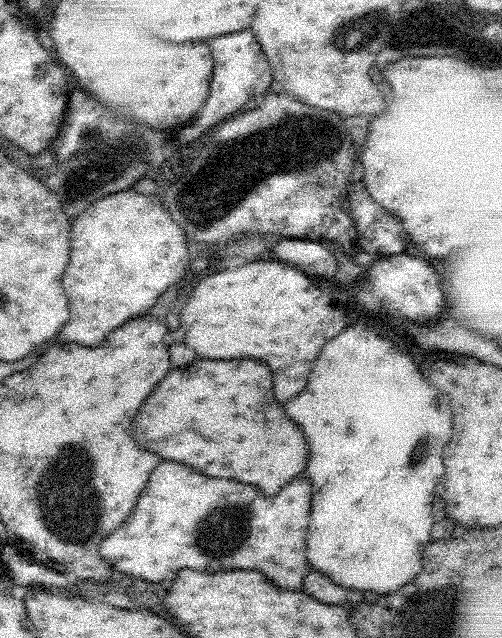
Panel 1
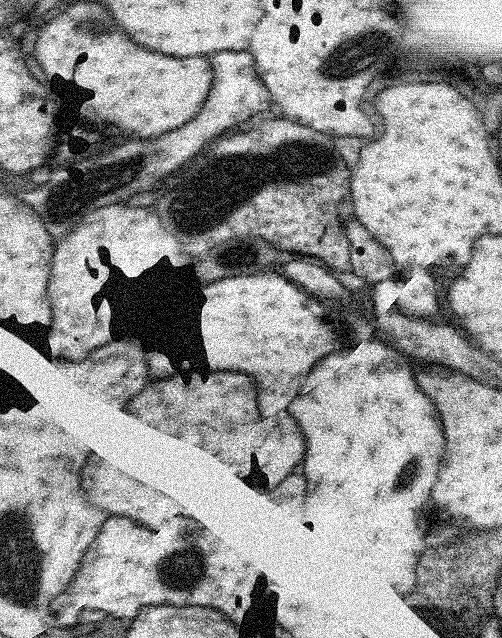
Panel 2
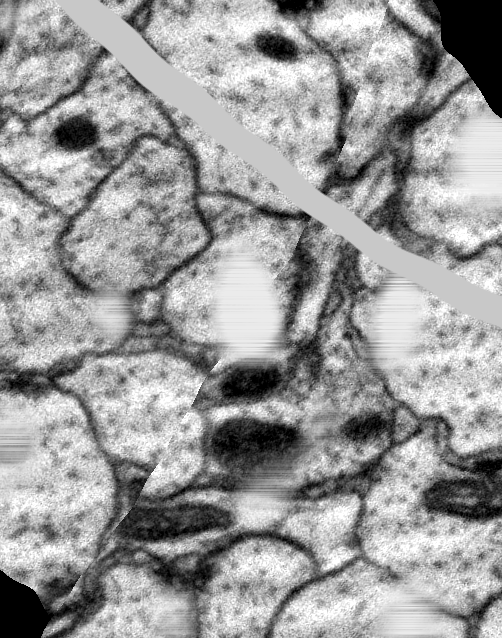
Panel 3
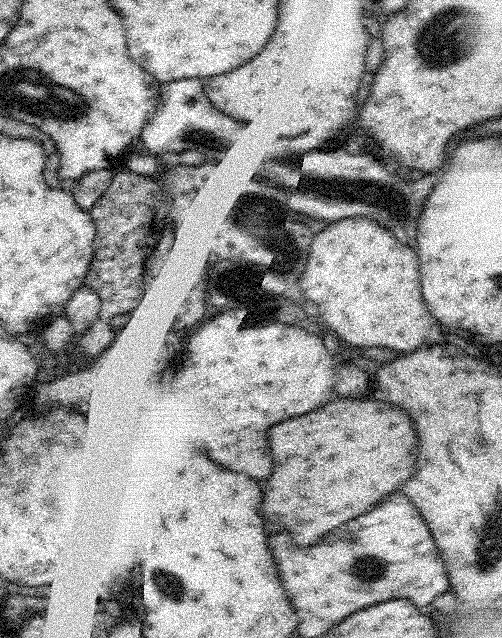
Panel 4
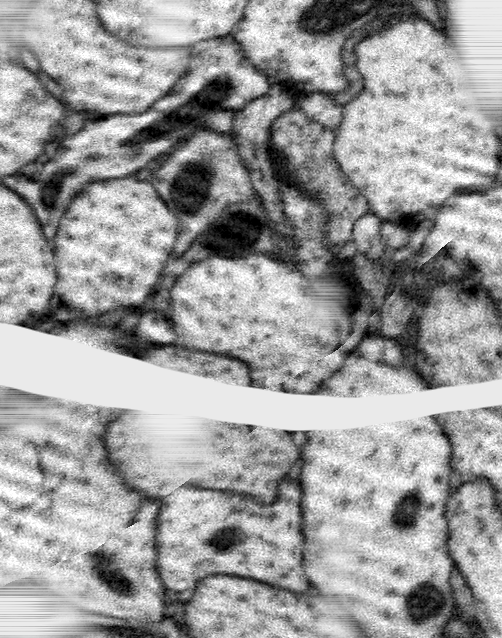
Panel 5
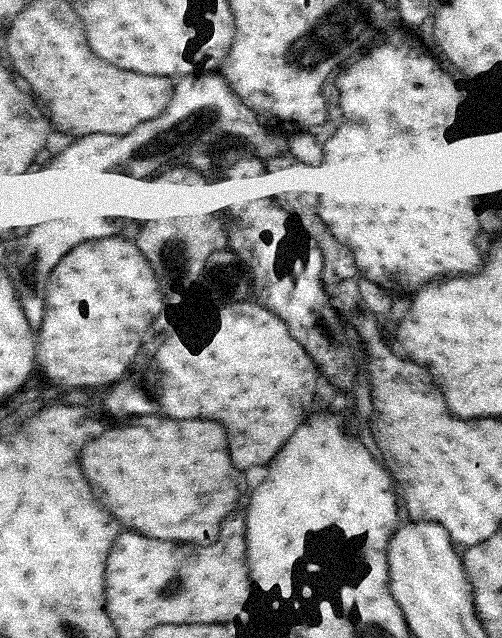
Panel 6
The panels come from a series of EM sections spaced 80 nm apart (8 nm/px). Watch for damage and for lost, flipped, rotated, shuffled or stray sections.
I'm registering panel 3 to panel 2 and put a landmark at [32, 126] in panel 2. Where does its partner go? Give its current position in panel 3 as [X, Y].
[161, 606]

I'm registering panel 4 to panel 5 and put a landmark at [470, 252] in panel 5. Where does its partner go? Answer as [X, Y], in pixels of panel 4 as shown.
[20, 378]

